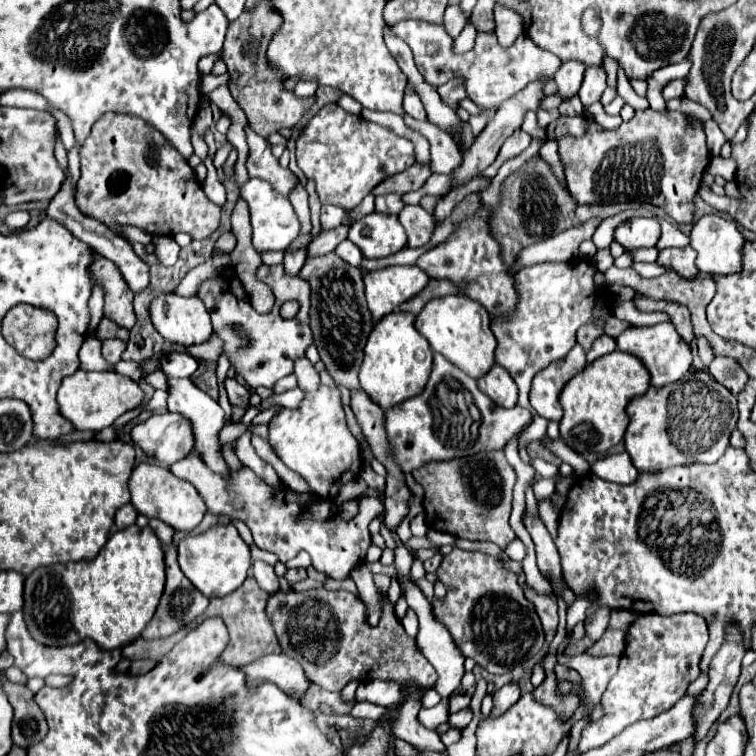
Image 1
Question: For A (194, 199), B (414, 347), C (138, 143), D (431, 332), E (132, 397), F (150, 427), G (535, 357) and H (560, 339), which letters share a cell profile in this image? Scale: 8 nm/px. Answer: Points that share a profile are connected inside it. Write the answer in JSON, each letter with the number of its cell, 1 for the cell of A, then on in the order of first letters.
{"A":1,"B":2,"C":1,"D":3,"E":4,"F":5,"G":6,"H":6}

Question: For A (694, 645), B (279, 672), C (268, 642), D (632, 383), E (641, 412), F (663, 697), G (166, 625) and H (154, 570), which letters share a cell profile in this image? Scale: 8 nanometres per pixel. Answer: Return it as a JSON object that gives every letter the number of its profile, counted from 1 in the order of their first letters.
{"A":1,"B":2,"C":3,"D":4,"E":5,"F":1,"G":6,"H":7}

